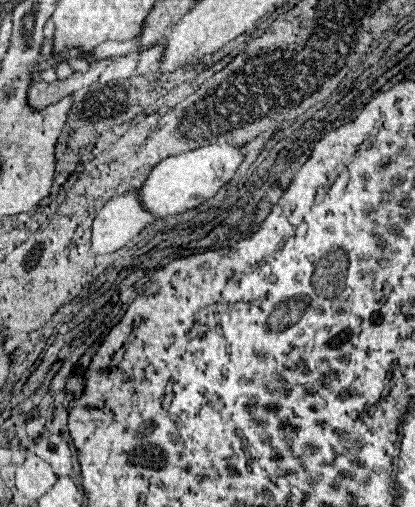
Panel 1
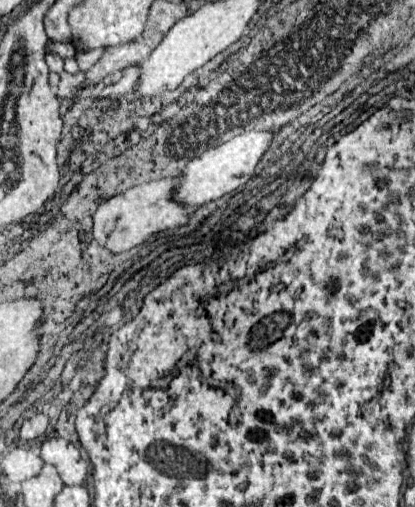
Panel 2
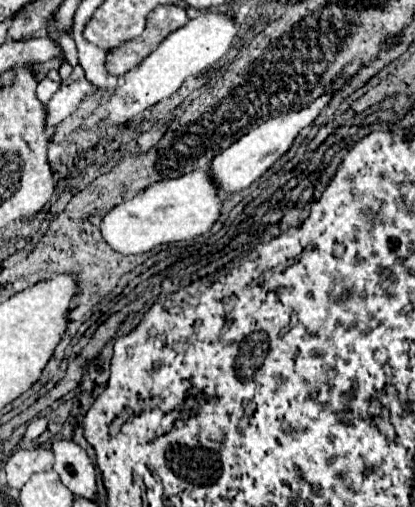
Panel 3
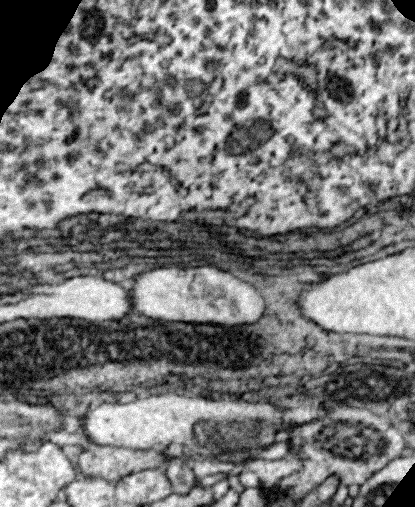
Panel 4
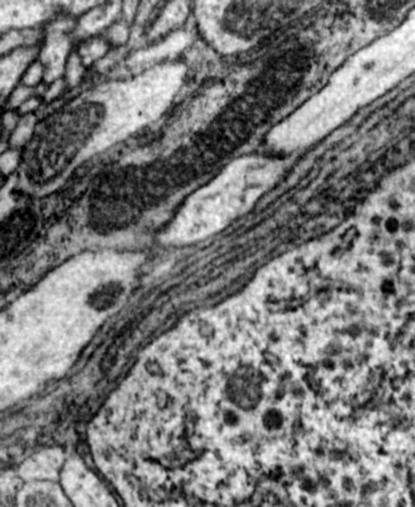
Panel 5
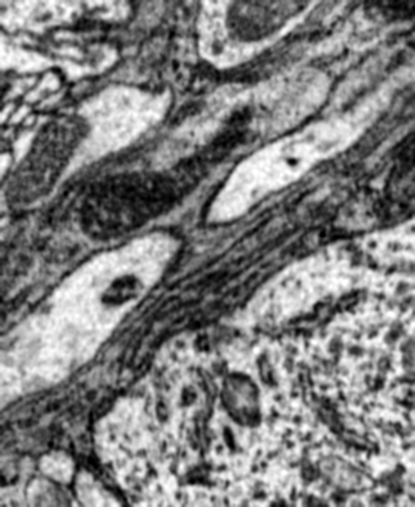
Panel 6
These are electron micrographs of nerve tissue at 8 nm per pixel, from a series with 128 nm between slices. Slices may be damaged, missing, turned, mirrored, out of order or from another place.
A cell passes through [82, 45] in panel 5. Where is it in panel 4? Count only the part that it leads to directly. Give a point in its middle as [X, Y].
[181, 474]

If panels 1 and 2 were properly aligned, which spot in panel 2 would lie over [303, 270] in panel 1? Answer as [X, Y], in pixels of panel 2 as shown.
[303, 270]

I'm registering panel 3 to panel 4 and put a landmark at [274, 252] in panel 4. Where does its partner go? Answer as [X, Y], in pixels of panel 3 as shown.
[155, 295]

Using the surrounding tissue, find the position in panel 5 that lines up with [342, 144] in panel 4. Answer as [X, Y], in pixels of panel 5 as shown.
[166, 422]

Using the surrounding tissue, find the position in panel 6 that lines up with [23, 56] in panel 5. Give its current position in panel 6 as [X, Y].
[29, 58]

